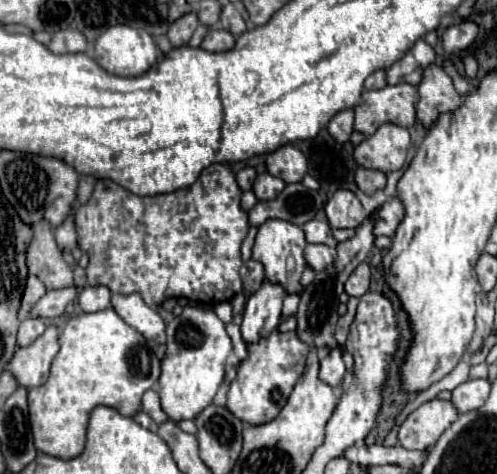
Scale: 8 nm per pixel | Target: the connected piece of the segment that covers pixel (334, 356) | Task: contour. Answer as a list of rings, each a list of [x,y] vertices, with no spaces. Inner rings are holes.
[[[334,349],[328,357],[324,357],[320,361],[320,381],[322,383],[326,383],[330,387],[338,387],[344,373],[346,373],[346,367],[344,367],[340,349]]]

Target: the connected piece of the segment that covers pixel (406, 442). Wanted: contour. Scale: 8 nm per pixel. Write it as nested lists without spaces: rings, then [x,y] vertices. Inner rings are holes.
[[[432,399],[412,411],[398,429],[398,443],[404,449],[424,449],[434,445],[444,429],[458,419],[458,411],[450,401]]]

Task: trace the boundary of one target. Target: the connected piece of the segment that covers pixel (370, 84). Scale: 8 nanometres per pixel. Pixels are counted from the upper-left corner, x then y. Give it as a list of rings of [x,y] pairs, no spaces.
[[[384,71],[372,73],[372,75],[366,79],[366,83],[364,83],[366,89],[382,89],[384,85],[386,85],[386,73],[384,73]]]

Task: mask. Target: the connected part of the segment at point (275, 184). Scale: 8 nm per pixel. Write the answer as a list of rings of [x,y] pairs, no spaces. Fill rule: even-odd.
[[[260,173],[254,181],[254,193],[260,201],[270,201],[272,197],[278,197],[278,193],[282,193],[282,189],[286,187],[286,183],[280,177],[274,177],[270,173]]]

